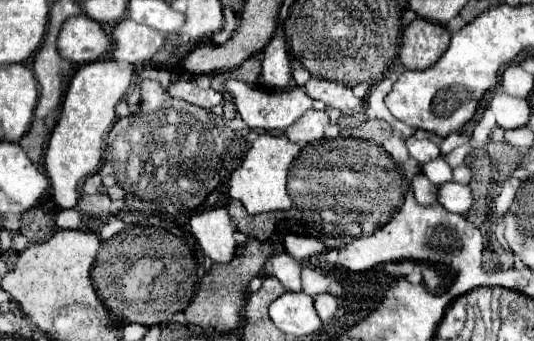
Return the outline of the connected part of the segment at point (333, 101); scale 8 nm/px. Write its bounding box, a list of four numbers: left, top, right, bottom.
[305,77,361,111]

